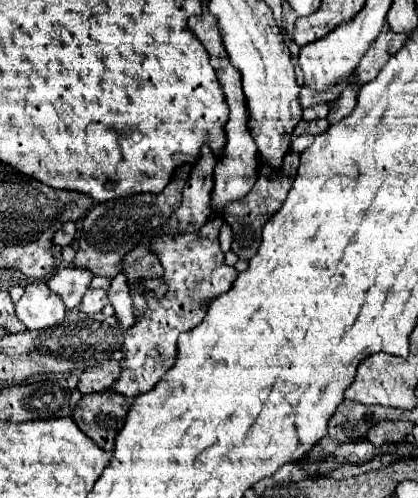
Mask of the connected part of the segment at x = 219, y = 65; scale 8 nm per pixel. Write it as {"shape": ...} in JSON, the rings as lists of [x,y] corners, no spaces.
{"shape":[[[210,59],[218,81],[222,83],[224,95],[226,95],[226,103],[230,107],[230,119],[224,127],[226,133],[226,151],[222,155],[222,159],[218,159],[216,169],[214,169],[214,191],[212,191],[212,207],[214,211],[222,211],[226,203],[230,203],[230,199],[242,199],[242,195],[246,195],[250,191],[250,187],[254,185],[254,175],[258,173],[258,161],[256,161],[256,141],[252,137],[252,131],[248,127],[250,123],[250,109],[246,105],[246,95],[242,91],[242,83],[240,83],[240,75],[238,71],[232,67],[230,59]]]}

